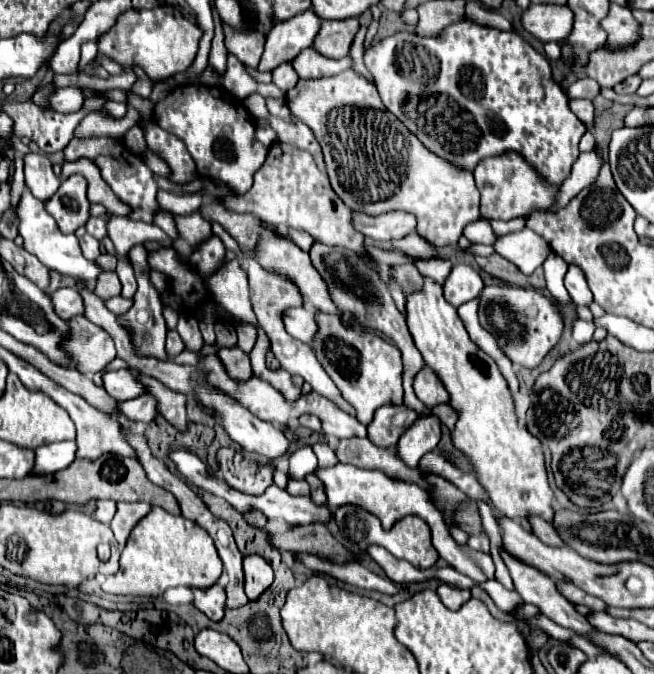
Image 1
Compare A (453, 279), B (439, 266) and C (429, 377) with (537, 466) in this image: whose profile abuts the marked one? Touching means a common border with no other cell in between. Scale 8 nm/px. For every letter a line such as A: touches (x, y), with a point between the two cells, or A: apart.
A: touches (446, 299)
B: touches (433, 279)
C: touches (441, 381)

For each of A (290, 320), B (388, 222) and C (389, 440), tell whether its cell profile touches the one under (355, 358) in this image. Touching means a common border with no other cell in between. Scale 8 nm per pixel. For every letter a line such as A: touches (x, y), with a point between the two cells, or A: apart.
A: touches (317, 326)
B: apart
C: touches (380, 407)

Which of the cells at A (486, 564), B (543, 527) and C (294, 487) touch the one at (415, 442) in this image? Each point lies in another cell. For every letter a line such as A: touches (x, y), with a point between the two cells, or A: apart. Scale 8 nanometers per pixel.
A: apart
B: apart
C: apart

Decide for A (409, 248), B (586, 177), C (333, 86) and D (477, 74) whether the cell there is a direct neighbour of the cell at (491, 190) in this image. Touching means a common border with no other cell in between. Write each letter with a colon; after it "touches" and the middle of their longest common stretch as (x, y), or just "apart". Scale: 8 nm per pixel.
A: apart
B: touches (556, 198)
C: touches (478, 192)
D: touches (525, 159)

